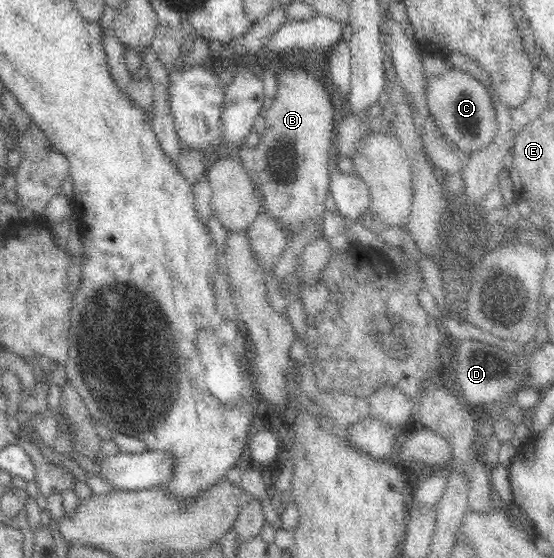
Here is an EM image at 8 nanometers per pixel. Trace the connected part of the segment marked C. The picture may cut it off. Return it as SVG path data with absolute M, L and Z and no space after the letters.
M453 67L444 74L444 76L440 76L440 78L428 78L428 109L432 111L432 119L434 122L431 123L431 127L436 131L440 131L444 136L446 136L448 141L452 141L453 146L458 148L459 153L463 155L475 154L479 150L485 149L495 137L497 131L497 114L495 111L495 106L493 104L494 94L487 86L484 86L477 78L470 76L468 73L463 70L454 69Z

